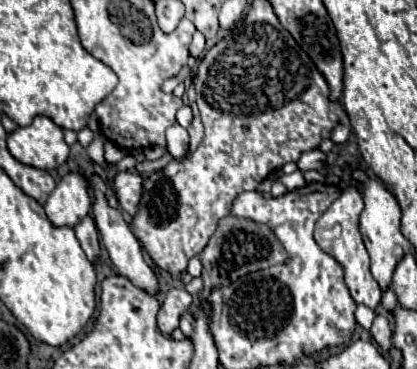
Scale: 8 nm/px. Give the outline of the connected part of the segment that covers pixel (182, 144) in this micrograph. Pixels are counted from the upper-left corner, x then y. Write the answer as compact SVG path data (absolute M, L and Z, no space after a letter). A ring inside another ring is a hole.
M173 124L167 130L167 152L175 158L181 160L187 154L189 148L189 134L185 128L181 128L179 124Z

